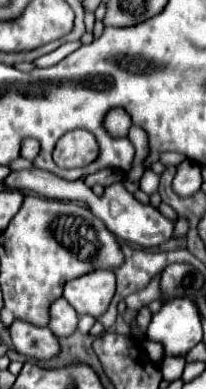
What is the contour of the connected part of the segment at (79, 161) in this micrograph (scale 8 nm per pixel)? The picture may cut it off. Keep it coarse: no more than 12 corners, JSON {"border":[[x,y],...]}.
{"border":[[89,131],[61,137],[53,161],[63,169],[85,167],[99,157]]}

